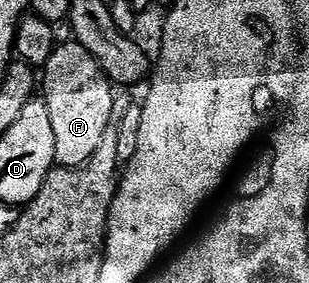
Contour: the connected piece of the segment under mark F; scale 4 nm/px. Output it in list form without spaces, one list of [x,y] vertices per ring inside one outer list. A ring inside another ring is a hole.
[[[81,41],[56,45],[41,66],[41,101],[49,108],[53,123],[55,161],[59,166],[83,166],[101,148],[117,94],[107,73]]]

